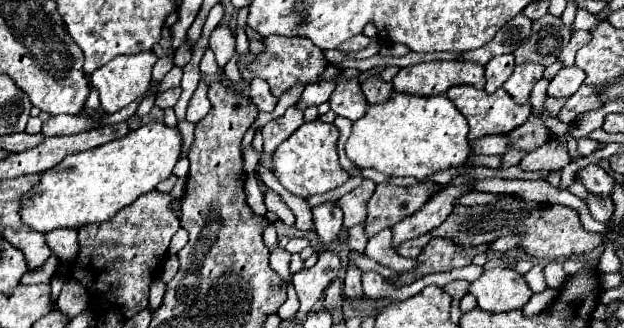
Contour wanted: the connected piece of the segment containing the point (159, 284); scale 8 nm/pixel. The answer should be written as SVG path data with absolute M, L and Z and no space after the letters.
M158 278L150 284L150 306L152 306L152 310L156 310L162 304L164 290L166 290L166 284L162 280L158 280Z

